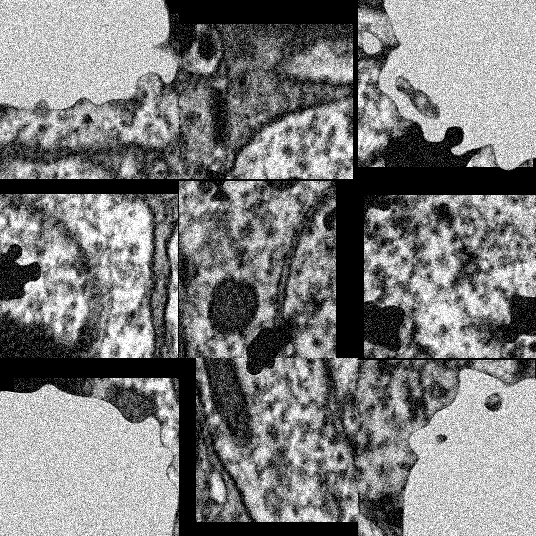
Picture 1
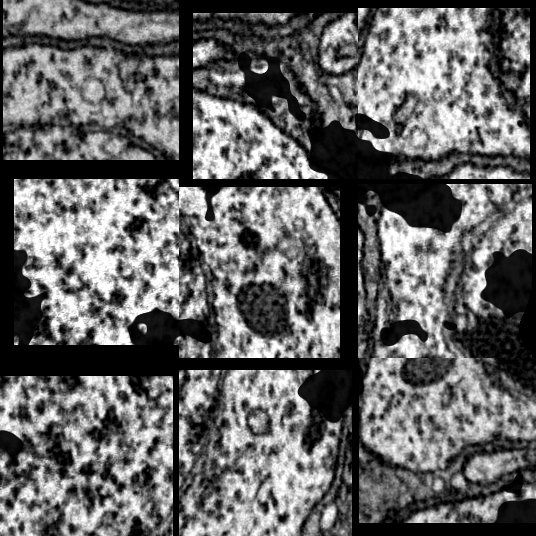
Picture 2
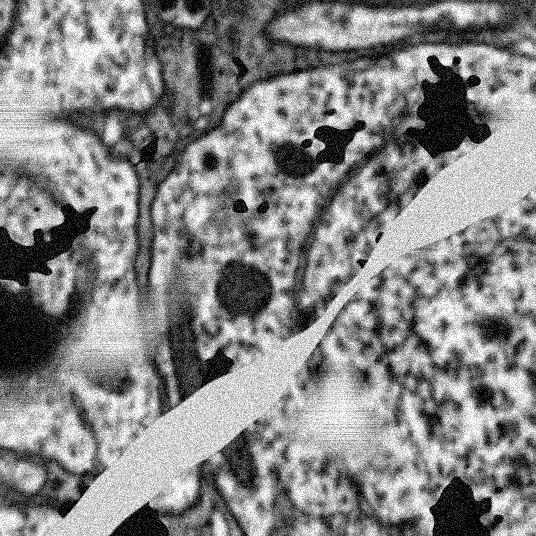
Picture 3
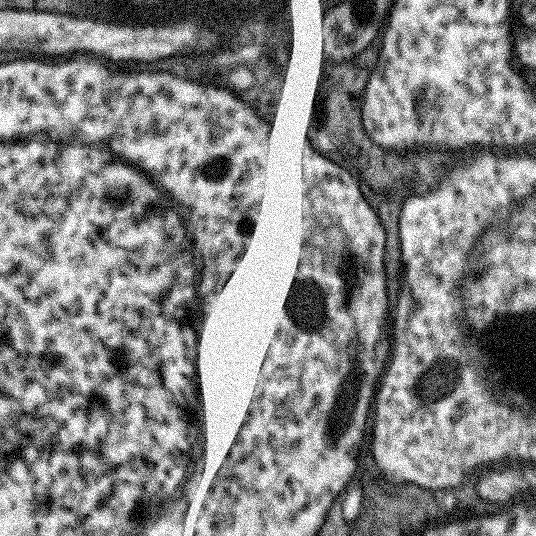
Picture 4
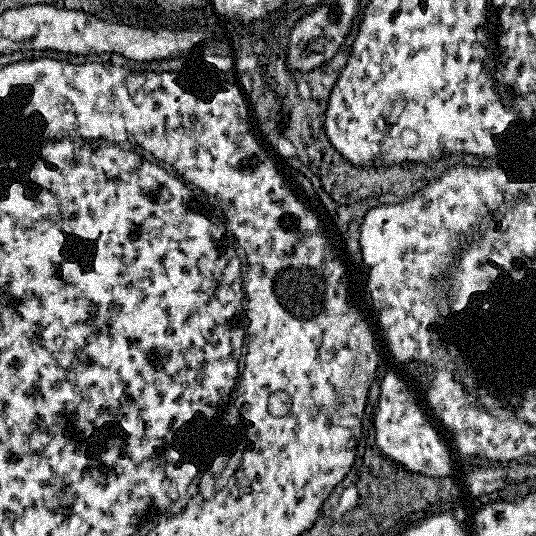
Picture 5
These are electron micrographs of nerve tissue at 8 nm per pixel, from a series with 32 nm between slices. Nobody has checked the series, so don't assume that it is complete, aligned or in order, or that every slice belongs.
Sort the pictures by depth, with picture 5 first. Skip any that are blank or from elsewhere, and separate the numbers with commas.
5, 2, 4, 1, 3

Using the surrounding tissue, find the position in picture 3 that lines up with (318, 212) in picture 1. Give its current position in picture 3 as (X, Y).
(334, 203)

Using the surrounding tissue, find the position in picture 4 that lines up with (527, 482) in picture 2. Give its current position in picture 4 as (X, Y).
(535, 497)

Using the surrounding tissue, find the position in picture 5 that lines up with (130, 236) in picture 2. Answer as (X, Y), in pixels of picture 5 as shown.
(130, 243)

